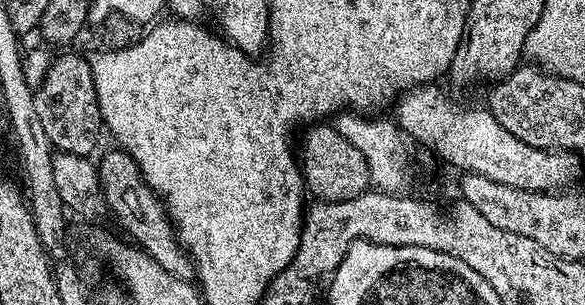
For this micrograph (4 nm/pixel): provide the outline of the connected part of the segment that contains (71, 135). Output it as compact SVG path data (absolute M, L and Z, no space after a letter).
M64 51L59 55L53 56L52 65L46 71L42 83L34 89L35 99L34 108L38 111L39 122L46 131L46 137L52 144L53 150L79 157L88 157L96 149L96 140L102 137L102 122L100 120L100 108L98 107L98 95L94 91L94 75L92 74L91 60L86 56L79 57L76 53Z

